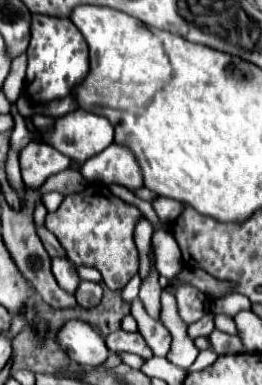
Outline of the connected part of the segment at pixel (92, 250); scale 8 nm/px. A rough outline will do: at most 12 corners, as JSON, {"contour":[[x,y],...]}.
{"contour":[[105,184],[67,194],[45,226],[75,266],[121,290],[139,272],[137,206]]}

